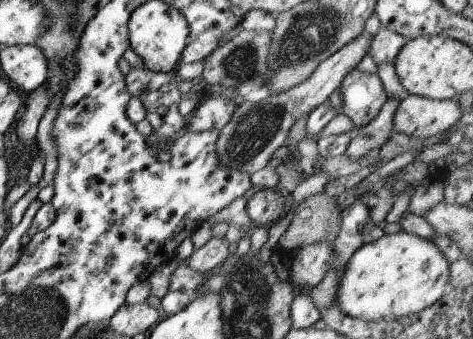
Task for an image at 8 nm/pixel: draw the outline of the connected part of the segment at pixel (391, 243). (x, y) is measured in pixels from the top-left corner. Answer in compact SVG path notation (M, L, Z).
M402 230L393 234L383 233L376 241L363 243L349 255L337 283L335 302L344 315L365 322L384 318L401 319L407 315L416 315L436 303L448 290L448 282L449 263L433 241Z

